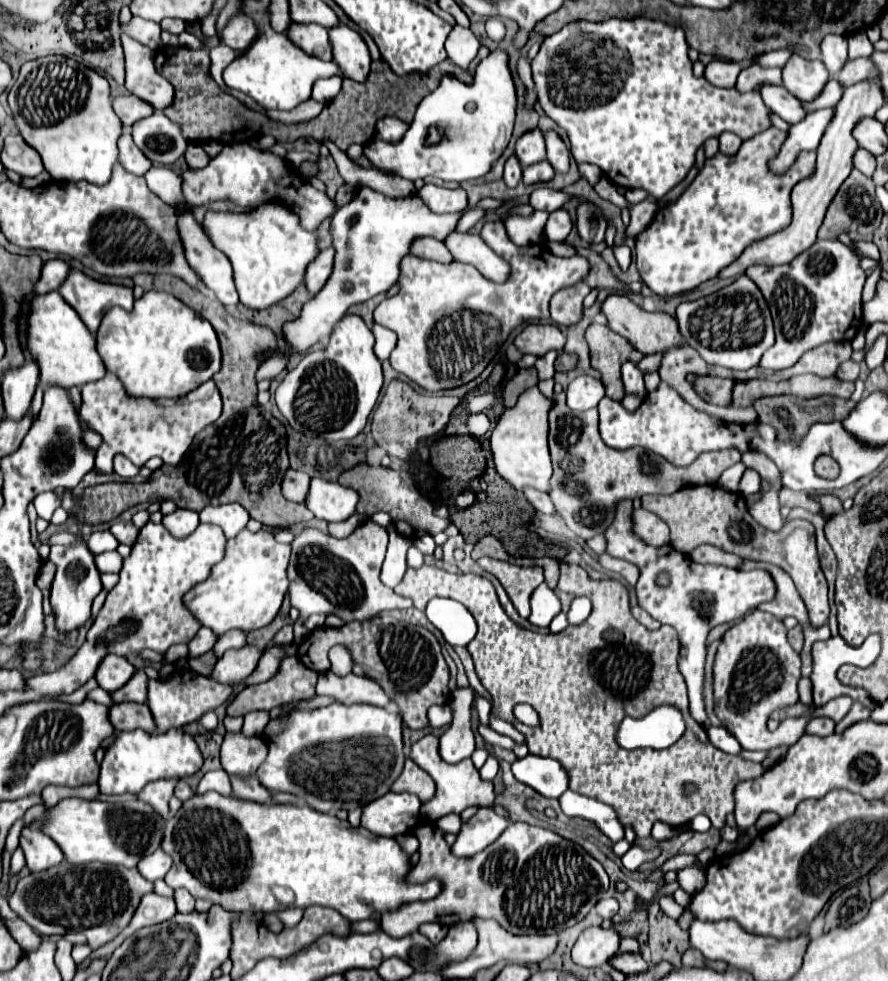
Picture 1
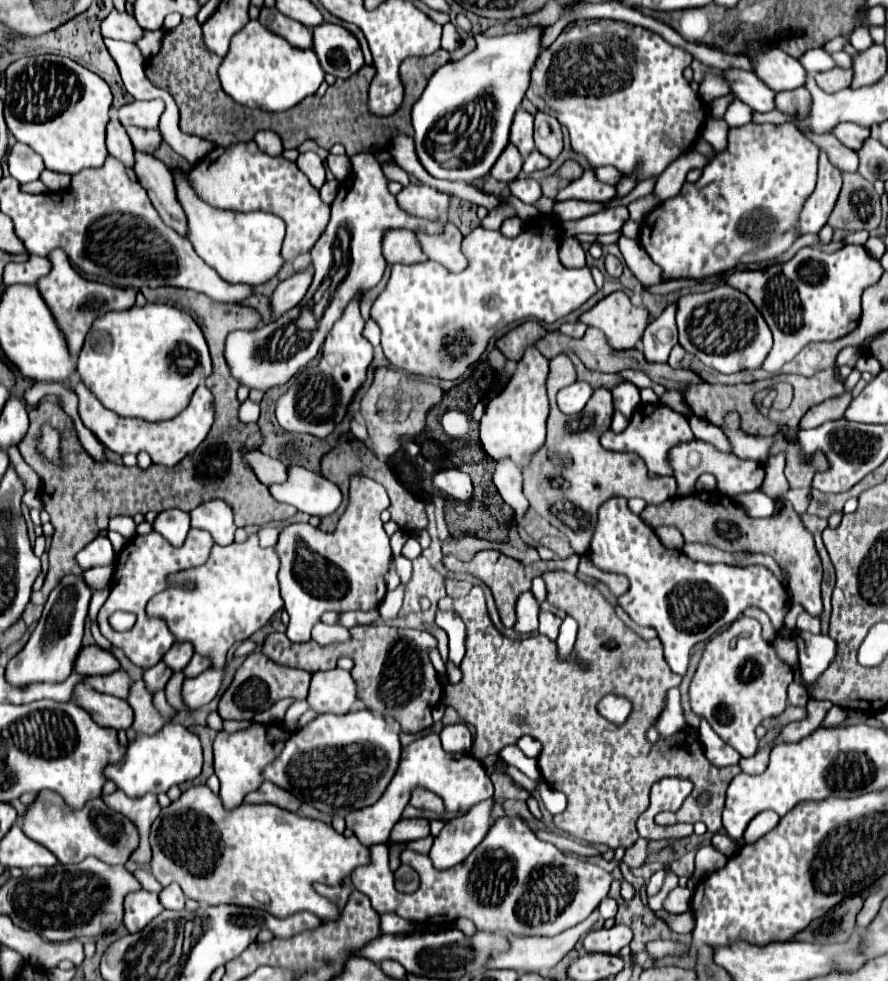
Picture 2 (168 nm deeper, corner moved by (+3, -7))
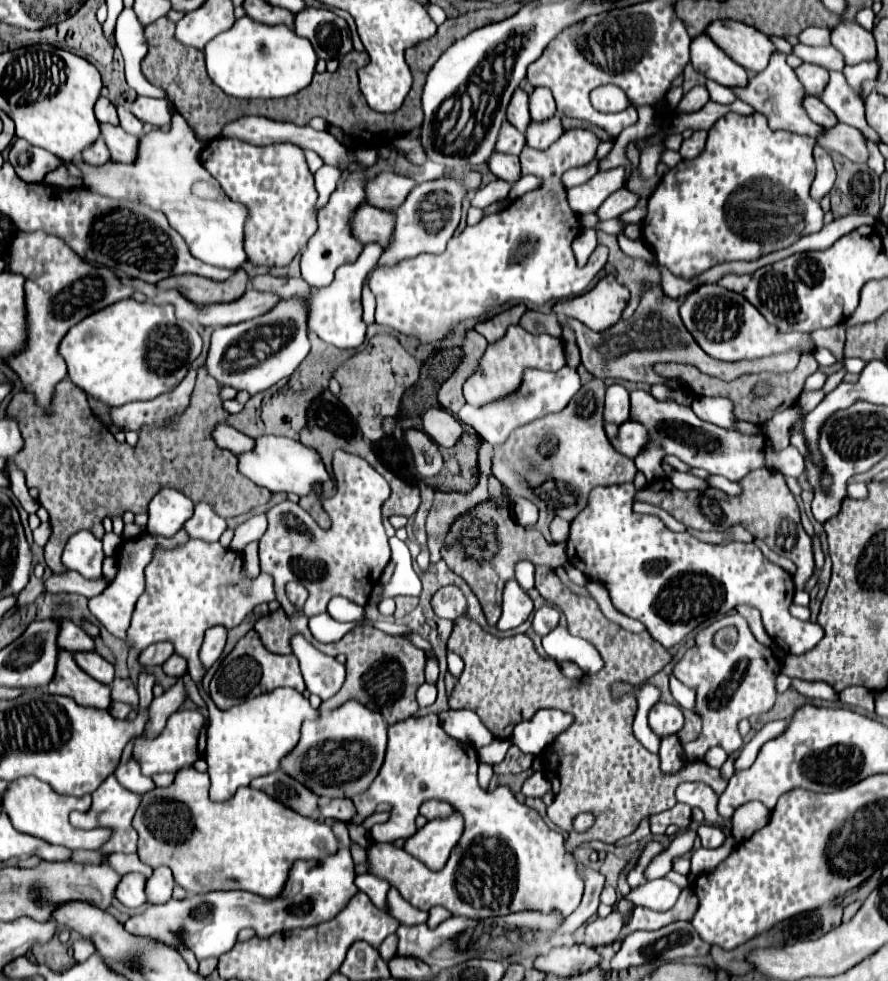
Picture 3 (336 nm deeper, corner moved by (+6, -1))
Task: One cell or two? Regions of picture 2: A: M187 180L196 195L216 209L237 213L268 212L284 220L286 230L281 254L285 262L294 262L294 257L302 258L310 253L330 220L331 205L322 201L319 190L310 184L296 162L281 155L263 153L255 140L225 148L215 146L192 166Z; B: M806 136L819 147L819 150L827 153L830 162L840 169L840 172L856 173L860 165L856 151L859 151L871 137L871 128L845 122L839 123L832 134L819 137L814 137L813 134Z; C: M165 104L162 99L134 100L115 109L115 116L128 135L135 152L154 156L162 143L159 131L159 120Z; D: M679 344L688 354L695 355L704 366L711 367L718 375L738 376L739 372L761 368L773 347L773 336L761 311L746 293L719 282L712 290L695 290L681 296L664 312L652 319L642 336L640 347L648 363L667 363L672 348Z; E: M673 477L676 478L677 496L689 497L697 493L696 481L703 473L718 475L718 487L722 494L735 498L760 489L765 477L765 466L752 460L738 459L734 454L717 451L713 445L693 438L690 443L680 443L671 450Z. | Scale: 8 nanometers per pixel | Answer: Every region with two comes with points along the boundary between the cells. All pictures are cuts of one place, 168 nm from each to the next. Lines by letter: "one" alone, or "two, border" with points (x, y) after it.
A: one
B: two, border (832, 134), (842, 144), (855, 151)
C: two, border (126, 127), (134, 125), (145, 128), (158, 128)
D: two, border (676, 303), (674, 321), (679, 343)
E: one

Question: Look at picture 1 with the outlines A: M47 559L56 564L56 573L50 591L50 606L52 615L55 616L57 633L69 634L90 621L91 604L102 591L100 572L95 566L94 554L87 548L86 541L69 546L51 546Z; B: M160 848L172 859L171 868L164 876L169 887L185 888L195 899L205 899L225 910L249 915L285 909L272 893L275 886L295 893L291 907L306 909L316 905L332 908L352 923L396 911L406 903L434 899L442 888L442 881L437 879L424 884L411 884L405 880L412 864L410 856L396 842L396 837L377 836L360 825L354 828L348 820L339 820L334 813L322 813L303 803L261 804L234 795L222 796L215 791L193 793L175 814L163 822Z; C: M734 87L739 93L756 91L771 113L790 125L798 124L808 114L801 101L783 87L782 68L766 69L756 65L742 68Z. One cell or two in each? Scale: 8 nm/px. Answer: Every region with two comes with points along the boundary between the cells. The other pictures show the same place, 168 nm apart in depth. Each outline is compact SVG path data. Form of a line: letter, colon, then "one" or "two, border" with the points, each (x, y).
A: one
B: one
C: two, border (781, 85), (766, 82), (761, 83), (756, 90)

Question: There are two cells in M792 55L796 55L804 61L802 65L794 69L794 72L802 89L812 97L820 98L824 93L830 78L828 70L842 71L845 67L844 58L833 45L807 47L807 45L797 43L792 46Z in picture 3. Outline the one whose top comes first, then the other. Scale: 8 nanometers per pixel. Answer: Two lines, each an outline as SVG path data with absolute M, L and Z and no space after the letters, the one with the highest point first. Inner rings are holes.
M797 43L792 46L792 55L796 55L806 63L814 63L827 70L842 71L845 67L845 60L840 52L829 45L829 47L807 47Z
M804 62L802 65L799 65L799 67L796 67L794 72L806 94L820 98L824 93L825 86L827 86L829 82L830 76L828 70L814 63Z

